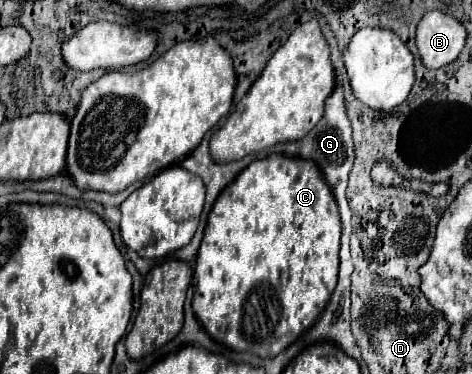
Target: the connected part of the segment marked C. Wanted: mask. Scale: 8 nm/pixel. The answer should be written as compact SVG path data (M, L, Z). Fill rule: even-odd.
M269 155L243 169L215 201L197 253L193 311L205 331L235 351L275 357L323 313L339 273L341 219L333 191L313 161Z

